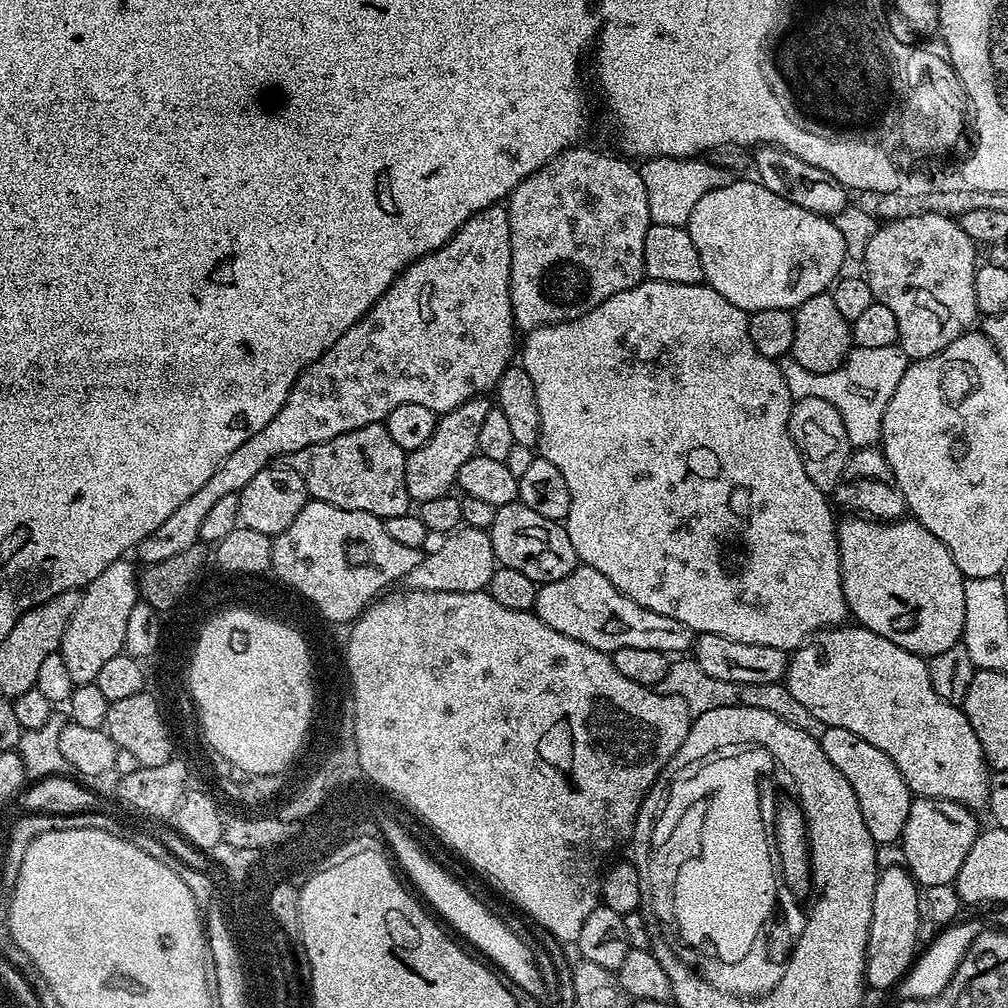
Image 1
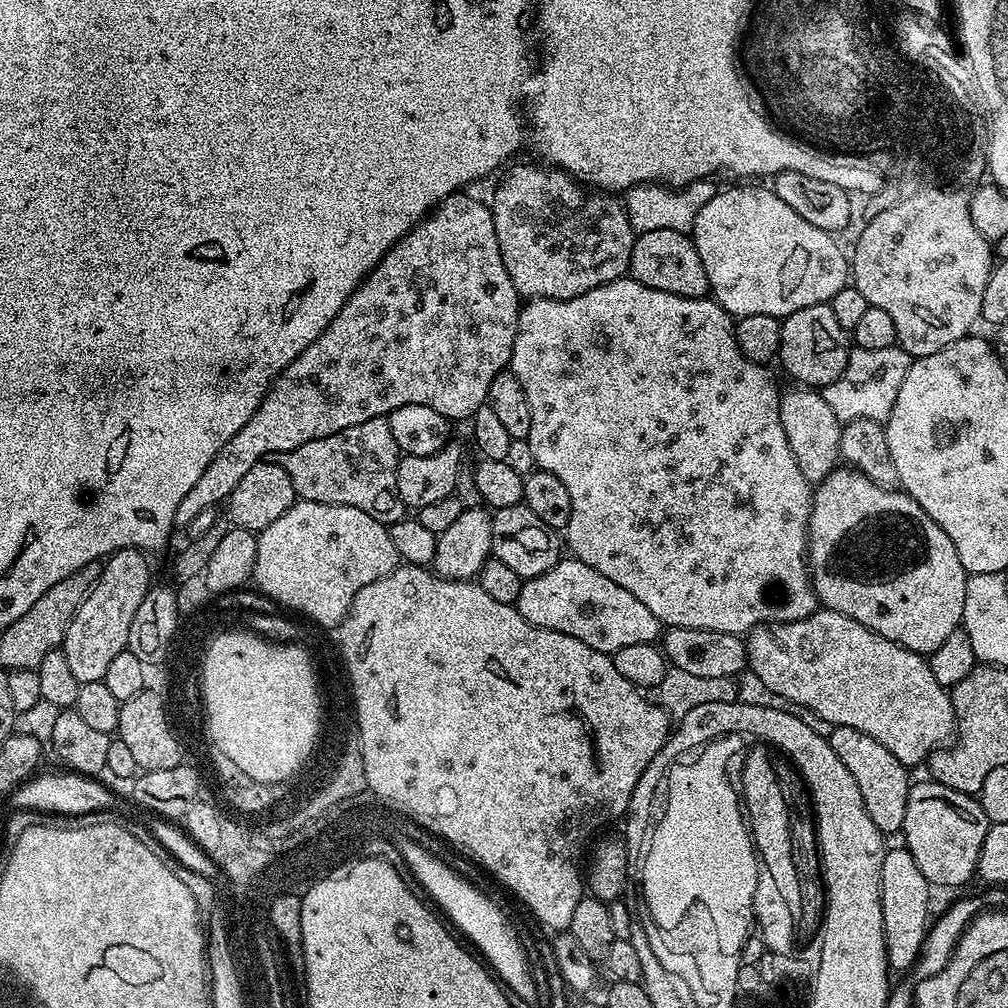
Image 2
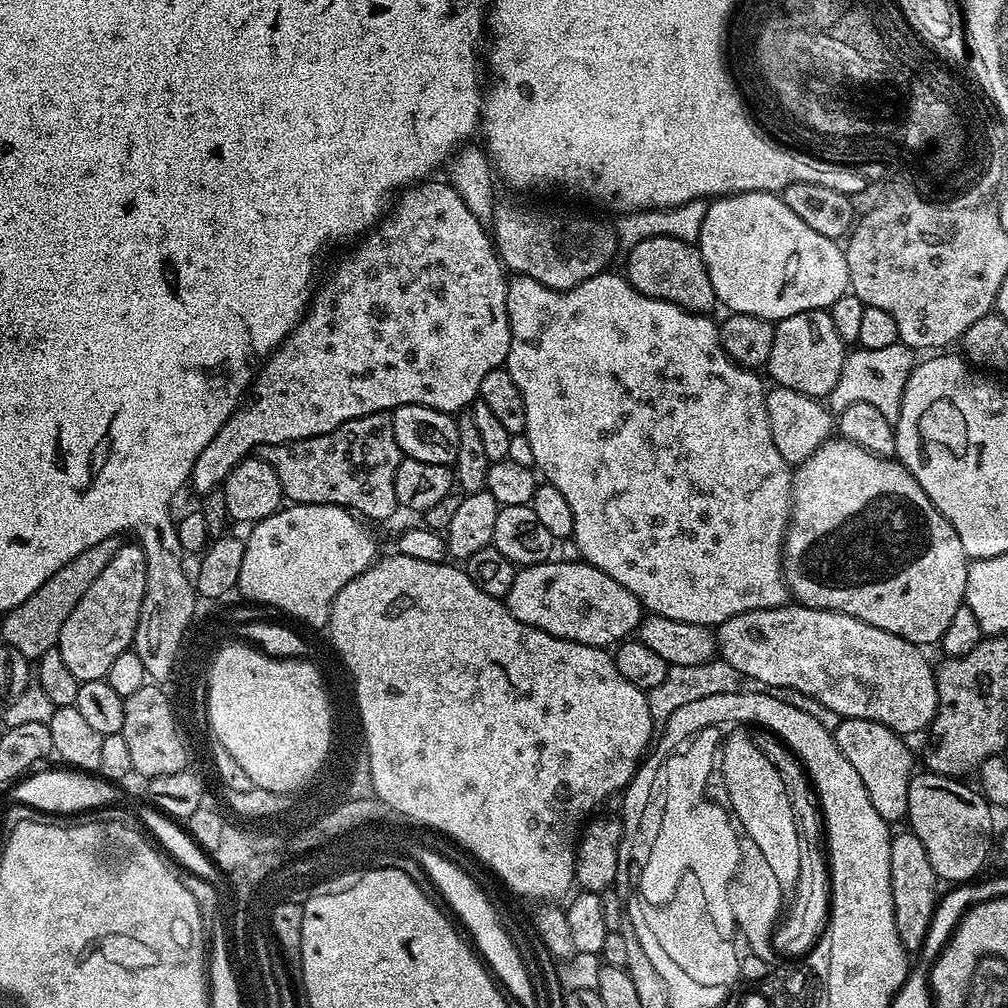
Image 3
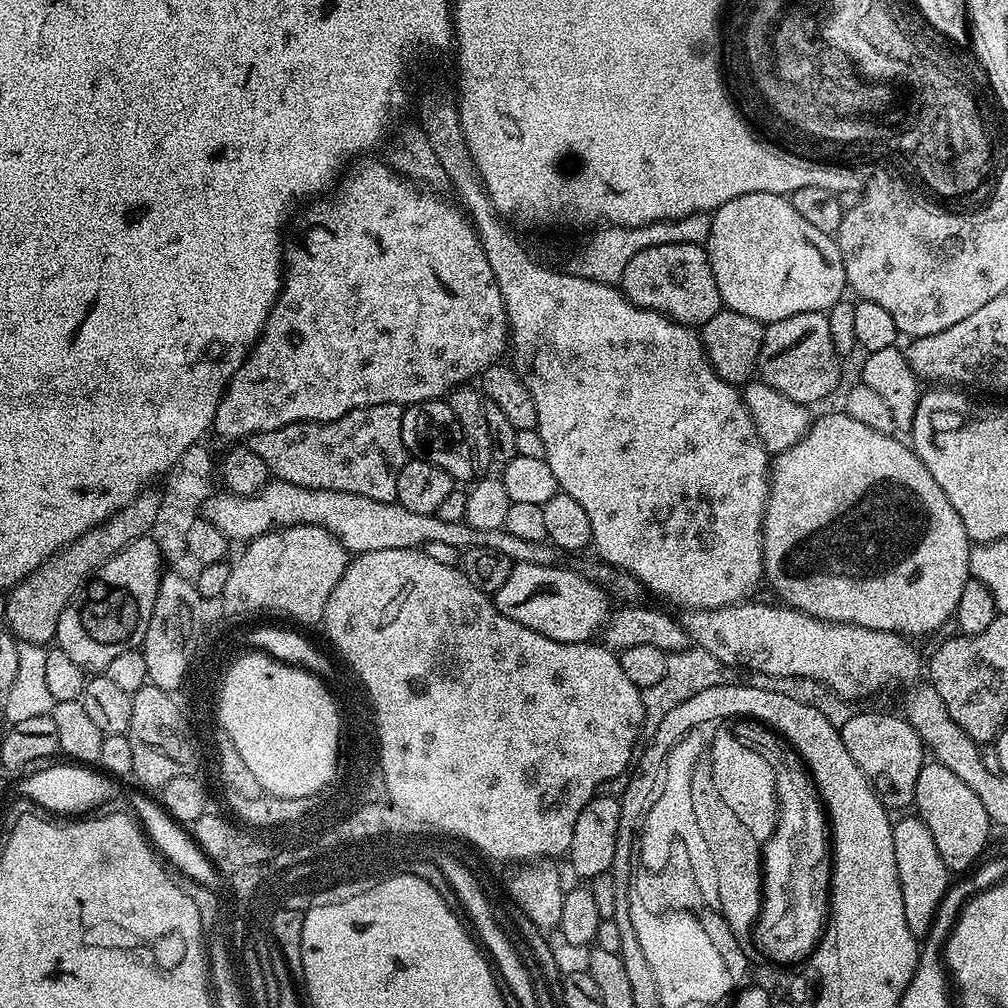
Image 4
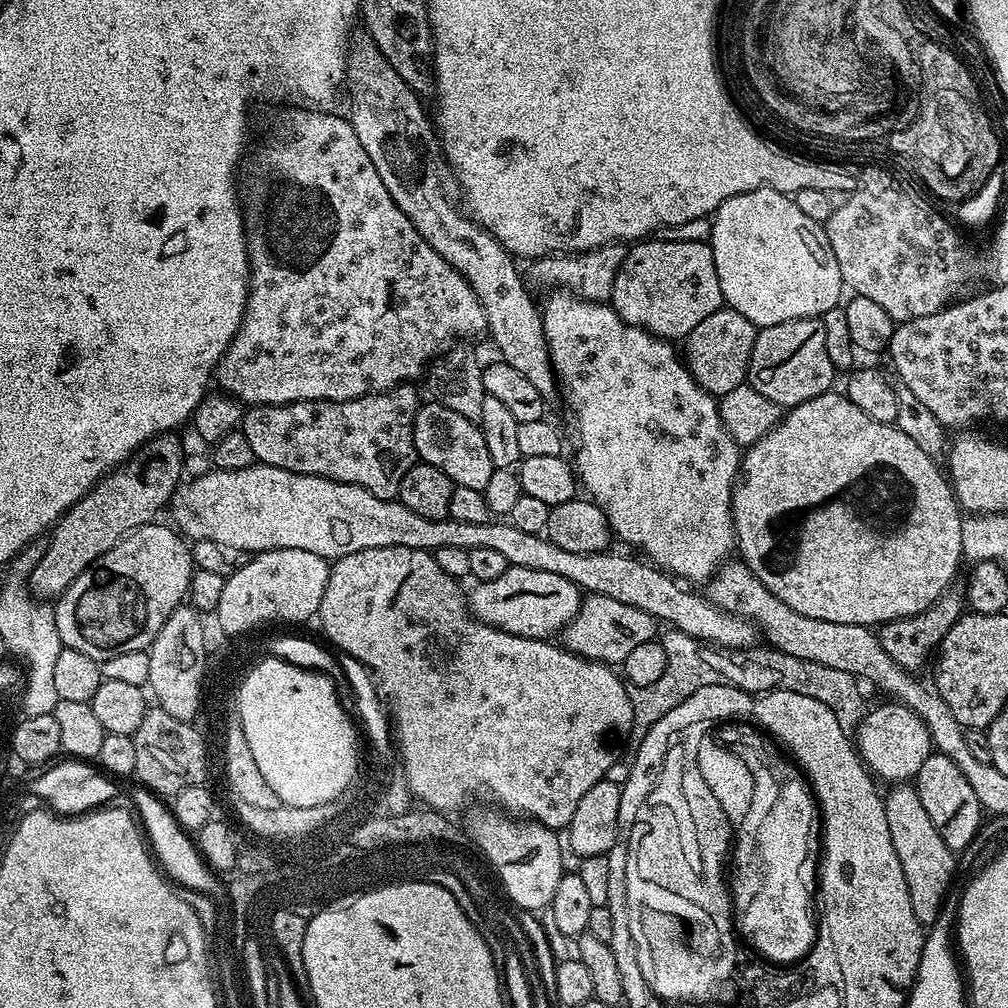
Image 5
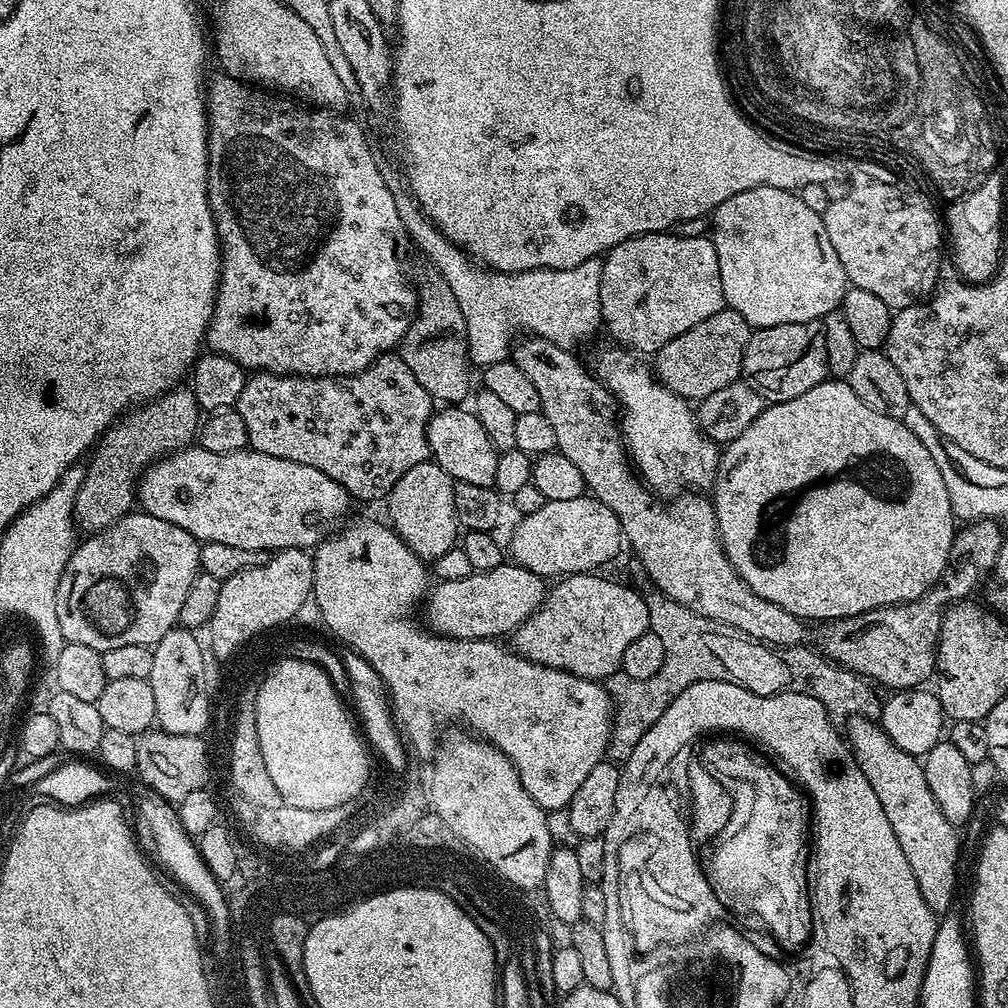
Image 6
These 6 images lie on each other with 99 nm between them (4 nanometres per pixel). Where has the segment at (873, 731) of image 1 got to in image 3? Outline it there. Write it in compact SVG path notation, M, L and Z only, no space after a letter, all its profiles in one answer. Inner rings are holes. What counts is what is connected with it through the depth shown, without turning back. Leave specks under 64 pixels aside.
M792 602L782 608L738 614L722 622L715 629L714 635L719 659L734 666L734 670L738 670L741 676L755 680L757 685L768 690L789 688L810 694L810 698L822 702L822 706L830 706L834 714L846 720L864 718L878 722L908 738L911 732L920 732L923 728L925 731L940 707L936 693L936 673L933 665L928 665L927 658L920 653L923 651L917 645L906 642L906 638L878 630L878 626L850 618L850 614L805 608L802 604Z

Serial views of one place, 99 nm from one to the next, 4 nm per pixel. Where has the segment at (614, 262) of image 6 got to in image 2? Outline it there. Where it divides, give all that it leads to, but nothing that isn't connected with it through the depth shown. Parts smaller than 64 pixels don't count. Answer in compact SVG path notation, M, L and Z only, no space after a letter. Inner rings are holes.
M650 230L637 235L630 250L631 279L650 286L650 290L666 290L666 294L678 294L682 298L705 298L709 295L706 266L698 258L691 235L678 230Z

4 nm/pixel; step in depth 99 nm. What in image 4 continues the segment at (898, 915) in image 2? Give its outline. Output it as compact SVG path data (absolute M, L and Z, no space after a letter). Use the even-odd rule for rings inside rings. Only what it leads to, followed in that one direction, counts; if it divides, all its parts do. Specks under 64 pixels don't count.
M916 814L901 816L904 817L893 823L892 833L894 834L894 862L898 866L898 882L902 886L902 910L906 914L906 926L910 926L910 934L924 938L931 930L943 896L948 892L950 873L946 862L942 862L942 854L938 854L938 846L934 846L934 836L930 834L930 828L926 826L926 822L922 822Z

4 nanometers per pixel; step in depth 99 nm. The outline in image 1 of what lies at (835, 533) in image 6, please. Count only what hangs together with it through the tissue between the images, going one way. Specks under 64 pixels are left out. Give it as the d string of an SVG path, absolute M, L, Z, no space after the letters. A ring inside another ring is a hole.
M866 518L840 520L836 541L840 547L840 585L848 603L851 619L861 628L874 630L882 638L890 638L902 650L930 658L961 643L966 618L965 576L958 570L950 550L914 518L879 522Z

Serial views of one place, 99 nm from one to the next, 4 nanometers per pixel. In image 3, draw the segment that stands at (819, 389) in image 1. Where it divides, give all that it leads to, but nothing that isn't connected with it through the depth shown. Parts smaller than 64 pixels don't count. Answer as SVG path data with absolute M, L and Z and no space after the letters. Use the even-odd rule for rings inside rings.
M896 343L879 350L866 350L857 347L844 357L842 374L838 374L838 386L834 386L830 397L833 409L839 410L854 402L866 402L866 406L874 406L874 410L882 413L882 418L893 422L902 410L902 394L906 390L906 382L918 360L913 349L907 344Z

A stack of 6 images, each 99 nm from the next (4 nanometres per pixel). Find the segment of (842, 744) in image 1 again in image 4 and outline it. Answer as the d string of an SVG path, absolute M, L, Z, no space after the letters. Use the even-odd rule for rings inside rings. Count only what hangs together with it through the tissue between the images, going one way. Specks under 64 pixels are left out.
M856 710L839 730L850 758L858 762L858 770L866 774L866 778L875 788L885 808L889 810L911 809L916 799L918 774L924 769L926 763L926 749L918 738L914 726L910 726L910 722L897 713L895 716L892 712Z

